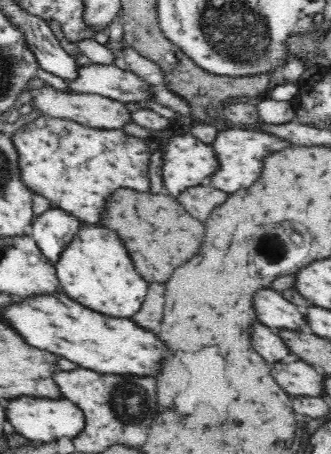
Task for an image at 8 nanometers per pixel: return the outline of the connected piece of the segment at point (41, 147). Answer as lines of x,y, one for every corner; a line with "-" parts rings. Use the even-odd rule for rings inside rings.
42,115
34,123
24,125
16,135
16,147
20,151
20,167
24,167
24,179
28,179
28,187
46,195
52,207
66,207
70,213
80,217
80,221
96,223
108,211
108,201
118,189
134,189
134,191
150,191
150,147
142,139
130,137
124,131
102,131
84,127
76,121
58,116

